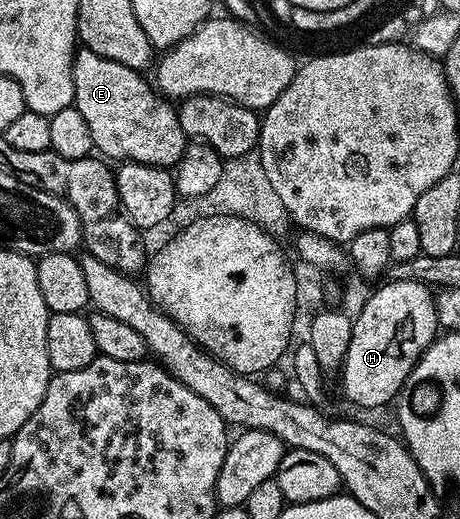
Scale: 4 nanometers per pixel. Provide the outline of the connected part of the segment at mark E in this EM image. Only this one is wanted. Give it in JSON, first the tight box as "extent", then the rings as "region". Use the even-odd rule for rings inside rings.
{"extent":[73,49,189,168],"region":[[[80,49],[75,55],[73,68],[73,92],[75,93],[73,105],[88,122],[95,150],[104,159],[119,158],[118,160],[171,168],[181,160],[183,149],[187,147],[189,139],[187,133],[181,128],[176,107],[143,77],[140,71],[125,68],[125,64],[117,64],[117,60],[105,60],[105,56],[97,56],[97,52]]]}

